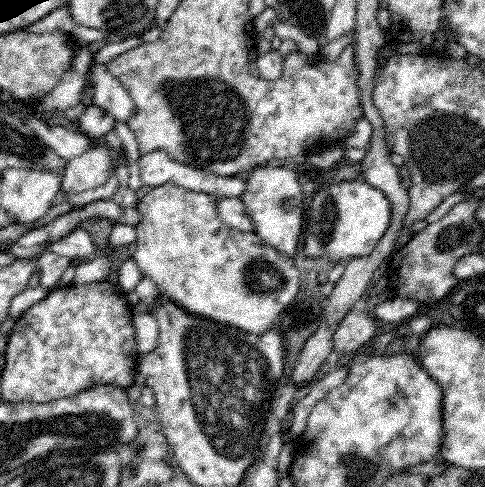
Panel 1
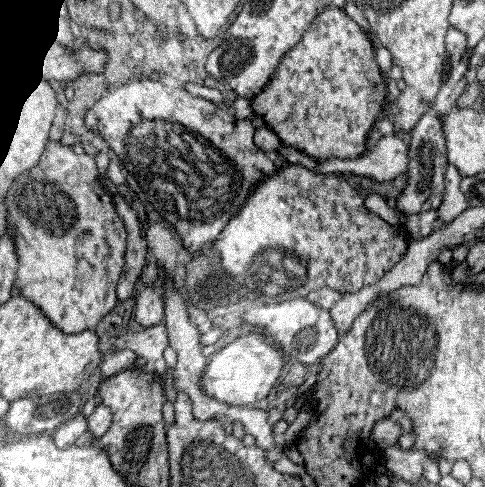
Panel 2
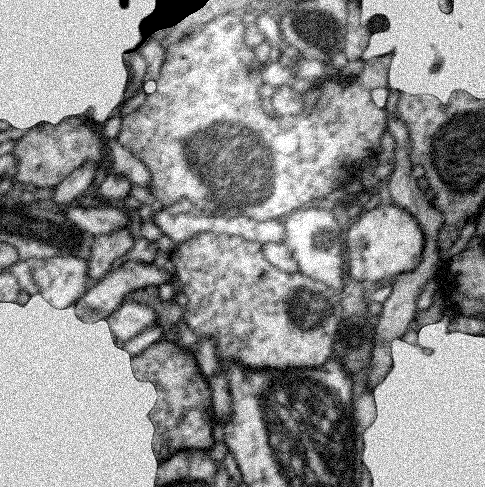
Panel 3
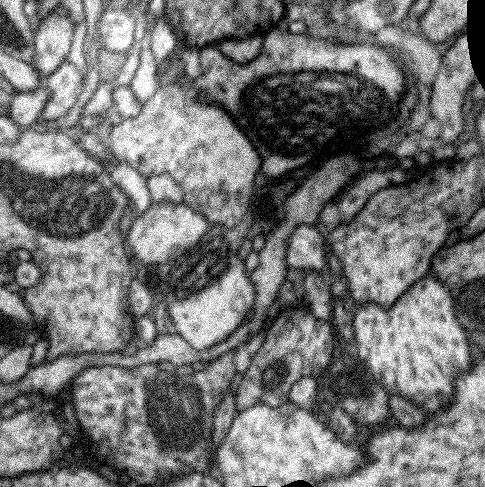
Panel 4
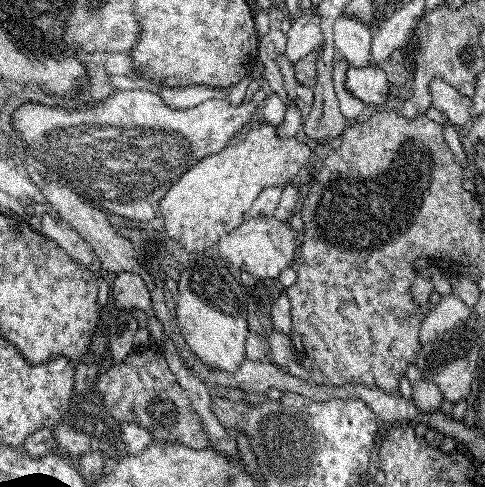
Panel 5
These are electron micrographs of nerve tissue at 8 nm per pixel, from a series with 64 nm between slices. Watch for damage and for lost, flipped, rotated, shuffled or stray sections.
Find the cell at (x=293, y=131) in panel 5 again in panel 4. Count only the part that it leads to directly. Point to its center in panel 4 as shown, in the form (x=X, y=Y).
(x=129, y=108)

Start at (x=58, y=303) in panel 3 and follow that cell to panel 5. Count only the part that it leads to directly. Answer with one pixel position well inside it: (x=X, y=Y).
(x=354, y=42)

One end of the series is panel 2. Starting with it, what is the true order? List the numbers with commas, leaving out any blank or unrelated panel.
2, 3, 1, 4, 5

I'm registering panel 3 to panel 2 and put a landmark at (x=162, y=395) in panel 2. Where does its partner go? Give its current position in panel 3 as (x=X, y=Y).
(x=455, y=264)

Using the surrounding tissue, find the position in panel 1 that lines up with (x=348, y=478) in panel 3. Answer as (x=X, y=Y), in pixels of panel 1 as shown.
(x=259, y=443)

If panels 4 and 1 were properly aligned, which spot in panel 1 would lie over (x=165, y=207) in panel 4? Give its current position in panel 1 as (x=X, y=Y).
(x=246, y=206)

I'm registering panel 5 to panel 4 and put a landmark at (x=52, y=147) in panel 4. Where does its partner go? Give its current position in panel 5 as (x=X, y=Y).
(x=362, y=140)

